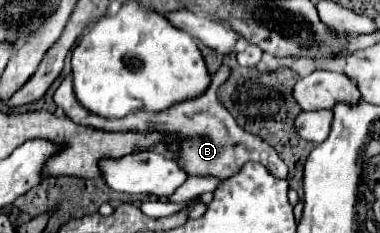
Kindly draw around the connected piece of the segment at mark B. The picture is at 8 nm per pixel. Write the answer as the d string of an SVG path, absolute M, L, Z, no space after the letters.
M223 66L215 74L211 74L211 86L203 94L177 102L175 106L161 110L161 112L139 110L121 120L101 118L101 116L85 110L79 104L79 100L75 98L71 76L65 76L65 80L57 88L53 100L59 108L63 108L67 112L67 116L71 120L75 120L77 124L83 124L83 126L93 126L97 130L109 130L109 132L161 132L165 136L179 136L179 156L183 160L183 170L189 176L215 176L219 180L225 180L225 178L237 174L245 162L253 160L253 162L261 162L273 176L287 178L287 166L279 158L279 154L267 142L263 142L259 136L253 136L253 134L245 132L243 128L239 128L235 118L219 102L217 88L227 80L227 76L229 76L229 68Z

